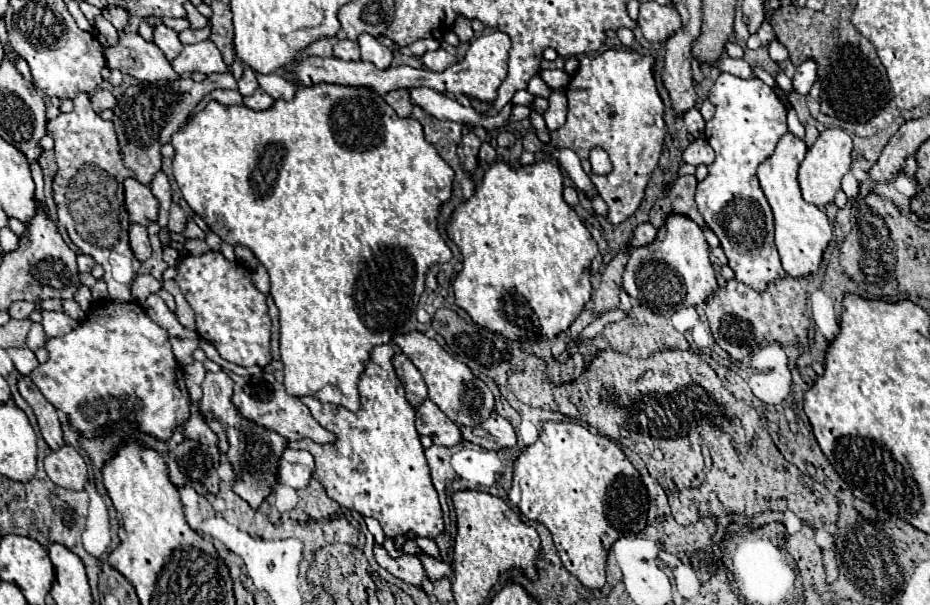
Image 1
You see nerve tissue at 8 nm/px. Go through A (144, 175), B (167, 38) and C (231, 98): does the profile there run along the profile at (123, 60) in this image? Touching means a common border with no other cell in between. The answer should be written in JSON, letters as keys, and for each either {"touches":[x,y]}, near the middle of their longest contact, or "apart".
{"A":{"touches":[159,80]},"B":{"touches":[161,50]},"C":"apart"}

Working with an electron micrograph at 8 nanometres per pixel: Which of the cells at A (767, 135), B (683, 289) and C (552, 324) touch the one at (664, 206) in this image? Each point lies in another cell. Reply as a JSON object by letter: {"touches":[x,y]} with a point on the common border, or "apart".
{"A":{"touches":[696,204]},"B":{"touches":[683,215]},"C":"apart"}

